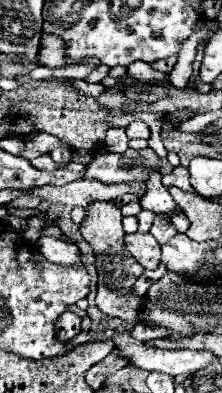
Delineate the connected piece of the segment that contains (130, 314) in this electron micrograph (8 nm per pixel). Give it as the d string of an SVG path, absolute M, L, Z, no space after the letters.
M94 201L86 207L86 217L80 225L80 233L84 241L94 249L96 253L96 271L98 271L98 293L96 293L96 305L102 313L120 317L128 323L140 323L144 321L140 317L142 299L140 297L124 297L130 293L136 277L142 275L144 267L126 251L124 245L124 229L122 229L122 213L116 201Z

